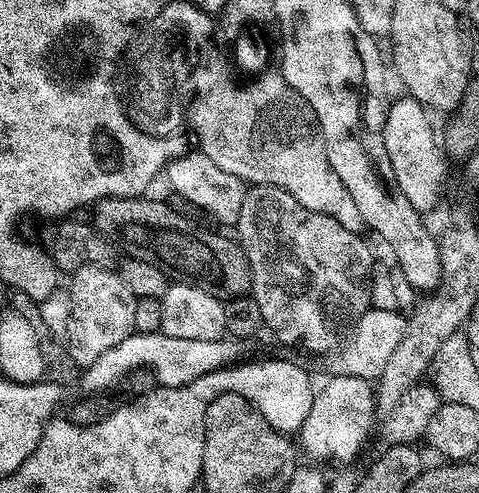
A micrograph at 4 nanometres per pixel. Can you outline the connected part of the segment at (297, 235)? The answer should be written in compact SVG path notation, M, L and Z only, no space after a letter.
M252 186L241 205L237 224L237 242L243 248L251 270L250 294L261 309L263 326L289 346L304 343L311 351L323 355L340 346L355 330L361 317L372 306L371 277L373 256L360 232L345 229L325 213L305 209L285 189Z

